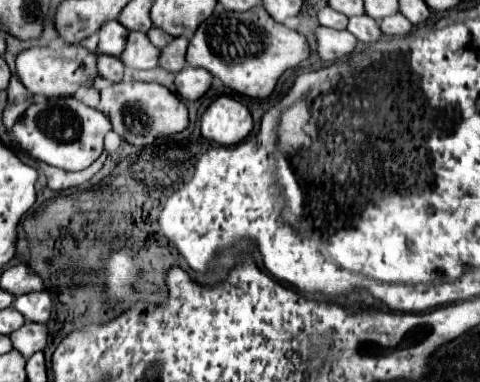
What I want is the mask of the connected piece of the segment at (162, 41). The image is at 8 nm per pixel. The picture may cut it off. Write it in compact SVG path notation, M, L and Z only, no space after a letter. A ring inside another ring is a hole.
M155 26L147 32L147 36L149 36L149 42L157 48L163 48L165 44L169 44L173 40L173 36L169 36L167 32L163 32L161 28L155 28Z

